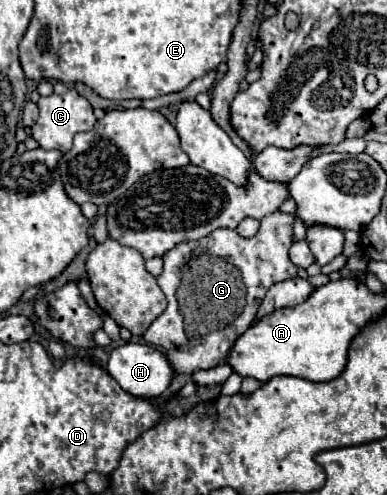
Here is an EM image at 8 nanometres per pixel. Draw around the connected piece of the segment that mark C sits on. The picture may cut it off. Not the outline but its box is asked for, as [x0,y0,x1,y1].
[31,88,97,152]

